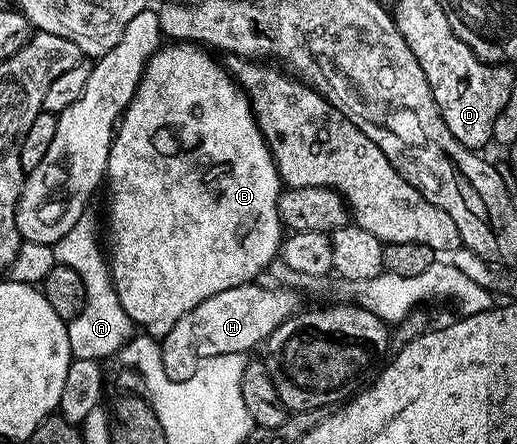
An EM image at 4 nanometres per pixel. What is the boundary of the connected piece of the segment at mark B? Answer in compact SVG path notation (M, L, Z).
M175 41L151 54L139 79L138 89L135 90L121 120L123 143L112 142L111 152L107 158L106 178L109 183L111 179L111 212L107 215L107 231L111 234L111 280L115 284L117 297L120 298L125 313L131 315L136 326L156 339L162 339L170 333L173 325L201 302L221 291L258 280L258 275L274 261L275 257L277 259L285 239L283 219L279 216L279 193L283 190L283 182L267 146L267 139L255 120L248 95L241 87L235 85L228 73L221 69L205 48L187 42L191 41Z

